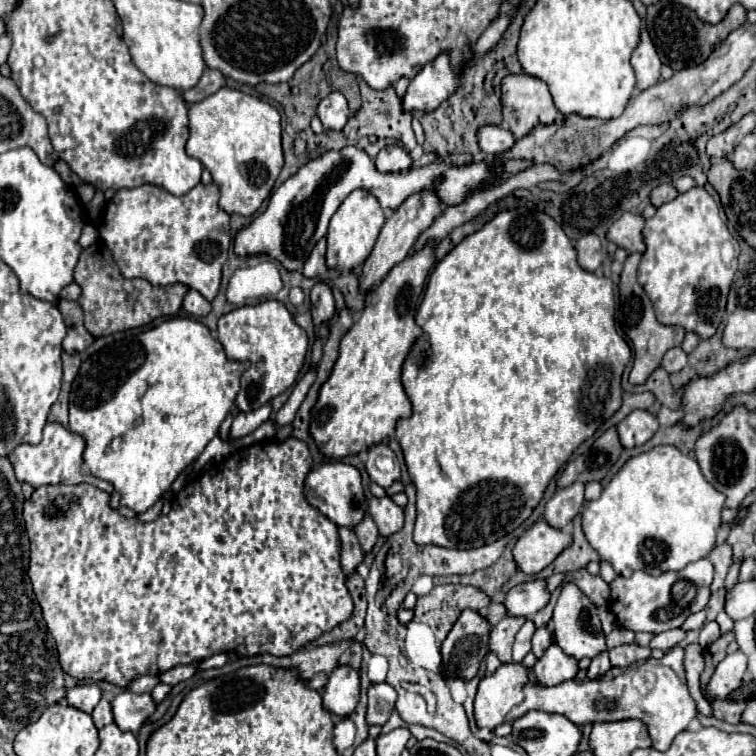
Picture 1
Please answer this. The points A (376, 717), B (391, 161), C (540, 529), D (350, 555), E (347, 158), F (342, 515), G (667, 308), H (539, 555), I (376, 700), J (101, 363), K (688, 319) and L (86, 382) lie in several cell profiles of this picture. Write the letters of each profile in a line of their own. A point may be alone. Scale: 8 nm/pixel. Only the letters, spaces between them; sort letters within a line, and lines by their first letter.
A I
B
C H
D
E
F
G K
J L

